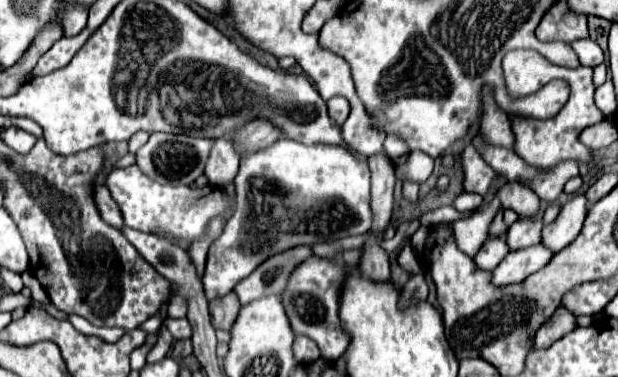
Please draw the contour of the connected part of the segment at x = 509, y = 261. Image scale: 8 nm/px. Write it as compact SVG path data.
M534 245L530 249L518 249L518 251L510 251L504 261L492 271L494 277L494 285L510 285L510 283L520 283L524 281L528 275L536 273L538 269L542 269L550 259L552 259L552 251L546 249L546 245Z

